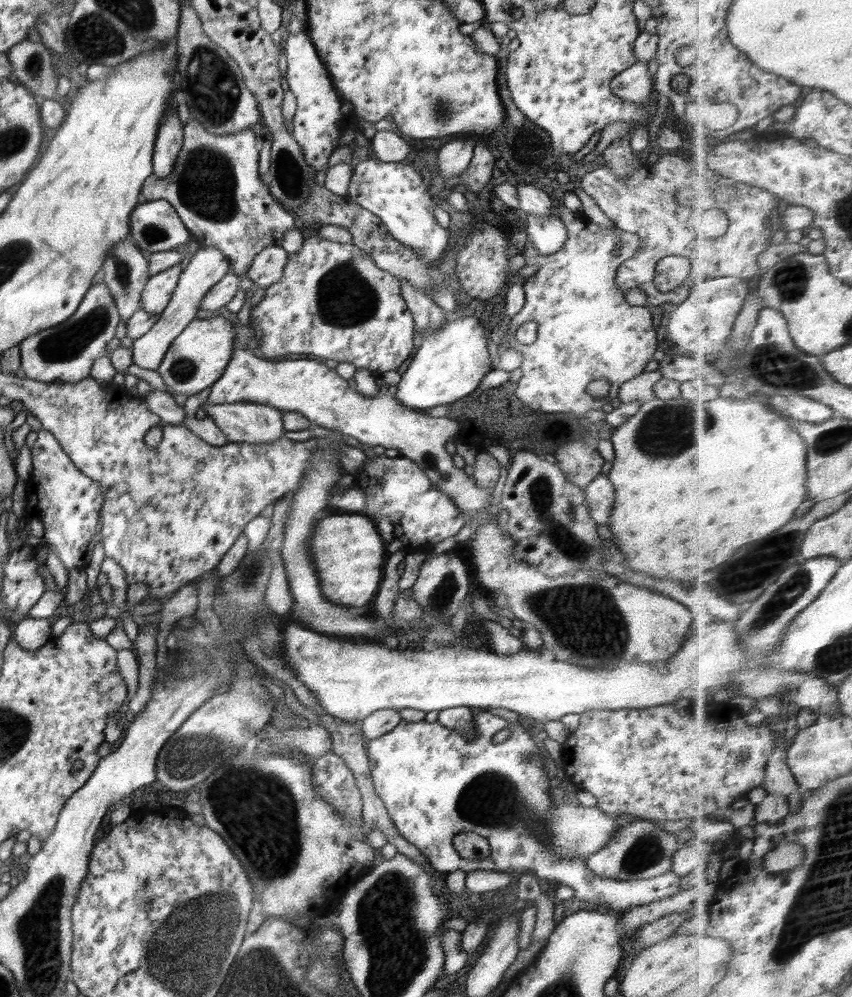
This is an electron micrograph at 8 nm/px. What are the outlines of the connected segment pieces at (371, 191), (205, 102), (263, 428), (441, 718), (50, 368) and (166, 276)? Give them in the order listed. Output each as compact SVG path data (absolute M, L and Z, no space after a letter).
M376 157L360 161L353 168L346 196L380 218L396 240L420 254L424 261L441 262L448 244L448 231L436 222L433 213L435 204L424 185L422 175L414 168L413 164L384 162Z
M181 3L181 17L177 28L178 60L176 88L185 94L190 114L213 135L227 135L243 131L260 120L260 109L248 87L243 72L234 61L204 31L197 12L190 5Z
M207 400L200 408L206 410L207 416L216 423L229 442L260 444L272 442L285 436L282 412L272 405L252 402L210 404Z
M457 706L441 711L431 710L426 714L424 720L428 723L438 721L445 728L456 730L471 739L476 736L475 710L467 706Z
M101 280L83 296L75 314L66 322L28 336L19 344L21 367L26 378L40 383L64 383L76 385L90 376L94 360L106 355L106 344L114 338L120 316L115 300Z
M176 264L168 270L162 270L158 275L152 276L146 283L146 287L142 289L141 309L150 312L152 316L160 315L168 306L172 293L178 285L180 272L182 272L182 268Z

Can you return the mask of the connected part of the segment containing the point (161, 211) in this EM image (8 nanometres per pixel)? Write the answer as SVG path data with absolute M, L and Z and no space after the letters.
M166 199L151 200L130 215L130 238L141 251L152 253L175 250L179 246L196 246L178 213Z

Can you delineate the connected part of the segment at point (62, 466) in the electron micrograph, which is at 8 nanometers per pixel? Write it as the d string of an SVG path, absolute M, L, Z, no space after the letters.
M49 430L38 431L38 439L30 450L33 471L26 482L28 505L23 519L30 524L34 536L53 548L67 570L86 568L96 546L94 535L101 520L103 490L74 466Z

